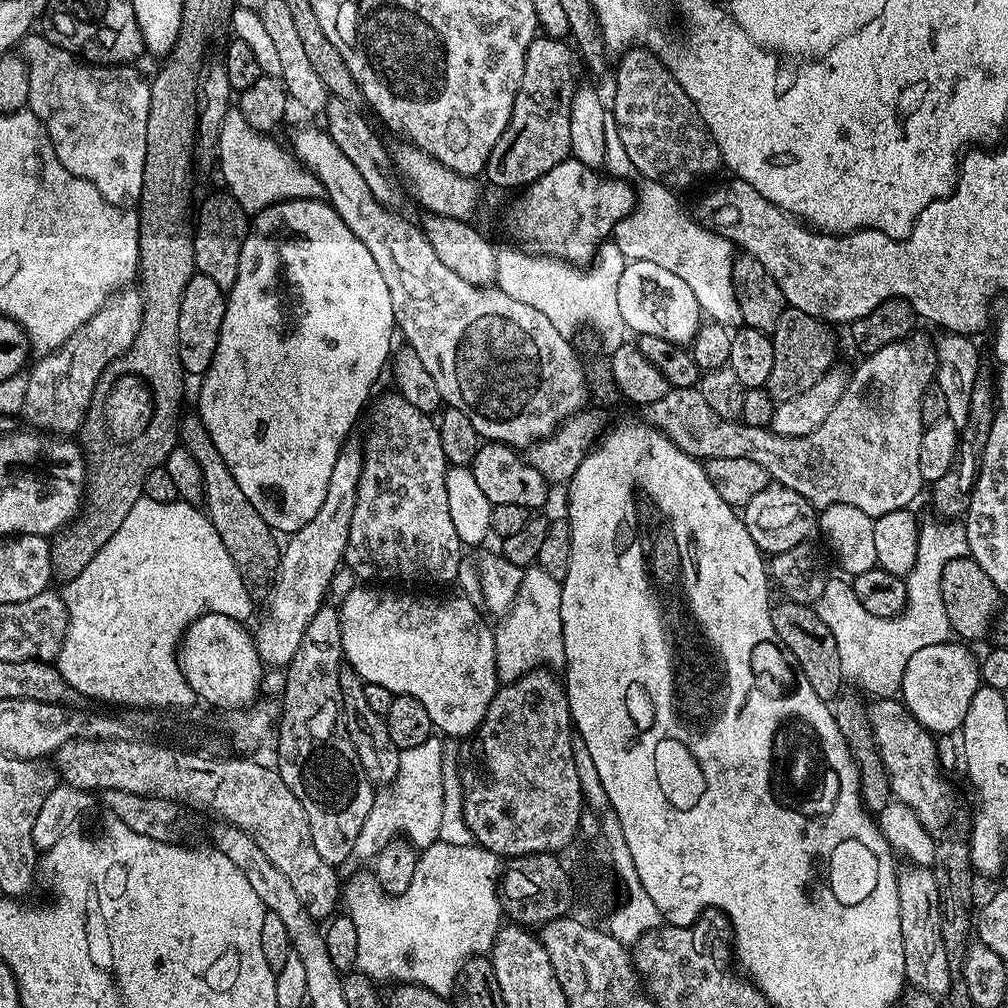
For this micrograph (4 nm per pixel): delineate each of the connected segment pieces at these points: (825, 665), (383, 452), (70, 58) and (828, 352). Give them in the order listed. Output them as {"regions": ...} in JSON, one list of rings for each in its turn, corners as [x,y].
{"regions":[[[[791,602],[783,603],[780,605],[777,603],[772,610],[772,621],[778,638],[788,647],[788,653],[795,660],[798,671],[806,674],[806,678],[810,678],[810,686],[814,686],[814,694],[818,694],[818,698],[823,700],[835,701],[835,696],[839,694],[840,687],[845,687],[846,681],[838,658],[838,642],[834,642],[834,634],[830,634],[830,626],[826,626],[826,622],[818,618],[815,607]]],[[[399,394],[391,395],[380,397],[377,395],[371,401],[370,407],[366,412],[366,420],[368,416],[368,433],[364,436],[364,448],[362,447],[364,464],[361,466],[360,480],[356,483],[356,501],[354,502],[354,512],[350,518],[348,541],[346,542],[343,563],[346,568],[348,564],[349,570],[360,579],[357,580],[360,582],[413,580],[416,584],[448,584],[452,580],[453,583],[460,574],[462,545],[458,538],[458,530],[454,530],[454,521],[450,518],[450,501],[446,494],[446,476],[450,465],[445,454],[443,454],[438,424],[435,419],[432,421],[433,417],[429,413],[418,410],[418,406],[410,406],[410,402],[406,402],[406,398],[402,398]]],[[[29,34],[18,45],[28,67],[28,108],[44,123],[58,162],[71,176],[95,185],[112,204],[135,201],[146,162],[146,122],[152,85],[132,66],[97,66],[62,50],[47,35]]],[[[785,307],[782,318],[778,318],[778,326],[770,334],[774,346],[774,366],[770,370],[766,390],[772,399],[779,402],[798,398],[818,378],[822,378],[833,367],[832,359],[836,356],[836,336],[827,323],[810,314],[802,314],[802,310]]]]}

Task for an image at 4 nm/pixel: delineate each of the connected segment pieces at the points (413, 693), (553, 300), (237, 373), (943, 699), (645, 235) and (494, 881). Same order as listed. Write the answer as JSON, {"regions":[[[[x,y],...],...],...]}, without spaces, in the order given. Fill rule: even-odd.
{"regions":[[[[356,586],[360,588],[352,588],[344,596],[344,601],[339,601],[338,607],[340,612],[340,629],[342,630],[342,646],[344,647],[344,660],[346,661],[347,667],[353,668],[360,679],[365,684],[377,684],[378,686],[386,686],[386,690],[390,690],[397,696],[409,696],[410,698],[418,698],[418,702],[422,702],[422,706],[426,706],[426,714],[430,714],[430,722],[432,723],[433,729],[437,733],[443,734],[445,737],[448,736],[465,736],[465,738],[471,737],[475,733],[476,729],[479,728],[480,723],[486,718],[486,710],[490,706],[490,702],[497,694],[498,681],[496,678],[496,638],[493,629],[488,629],[489,621],[482,615],[480,609],[475,608],[472,603],[468,600],[467,595],[459,594],[460,596],[415,596],[412,592],[395,592],[395,587],[392,586]]],[[[520,250],[520,302],[534,306],[545,314],[562,337],[571,340],[581,353],[600,349],[616,351],[624,342],[622,314],[618,307],[620,269],[598,267],[578,269],[563,261],[543,258]]],[[[305,198],[275,204],[251,217],[248,237],[242,242],[242,254],[238,258],[238,278],[226,294],[216,353],[207,372],[199,381],[198,415],[214,446],[218,446],[222,462],[226,462],[230,474],[234,474],[238,490],[242,490],[242,494],[250,498],[250,506],[254,506],[254,510],[258,510],[261,518],[277,533],[291,534],[298,531],[302,526],[306,526],[306,522],[310,522],[310,518],[314,518],[314,514],[318,514],[318,510],[322,510],[322,502],[330,486],[330,474],[334,474],[334,462],[345,447],[344,439],[347,438],[348,431],[355,426],[356,419],[359,416],[361,419],[373,395],[372,387],[393,355],[392,332],[394,336],[395,328],[394,306],[390,302],[390,290],[386,287],[386,278],[382,278],[382,270],[378,270],[370,250],[362,246],[360,239],[353,234],[350,226],[346,226],[346,222],[342,222],[331,204],[320,198]]],[[[956,640],[924,646],[914,653],[903,671],[901,699],[911,715],[934,734],[959,731],[963,727],[974,694],[982,686],[979,657],[969,648],[969,645]]],[[[629,215],[612,228],[610,240],[616,245],[619,255],[638,262],[654,262],[670,270],[670,274],[678,274],[678,278],[694,290],[701,313],[709,321],[722,324],[729,330],[741,327],[742,310],[738,310],[736,287],[732,285],[734,245],[725,236],[709,232],[707,228],[680,228],[667,222],[640,223],[644,222],[634,222]]],[[[422,840],[422,850],[419,853],[417,869],[414,870],[413,881],[407,886],[404,893],[400,895],[388,895],[384,891],[379,881],[376,879],[375,871],[356,872],[349,880],[346,880],[346,887],[342,892],[342,904],[346,909],[346,915],[352,919],[354,926],[358,930],[358,958],[356,959],[356,968],[366,973],[377,982],[383,980],[401,980],[404,986],[415,986],[425,988],[426,990],[443,996],[445,998],[453,995],[456,987],[456,977],[459,973],[461,963],[473,954],[484,954],[492,947],[492,943],[496,941],[502,927],[502,909],[500,906],[500,893],[498,891],[498,877],[502,871],[501,861],[492,852],[480,847],[475,842],[467,842],[468,844],[443,844],[437,842],[432,844],[426,840],[426,848],[424,849],[424,840]]]]}

